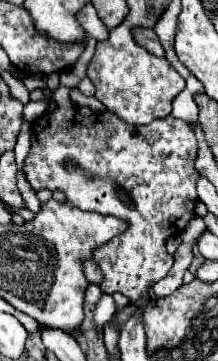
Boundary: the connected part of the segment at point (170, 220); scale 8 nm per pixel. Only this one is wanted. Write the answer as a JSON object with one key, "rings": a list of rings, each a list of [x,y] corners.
{"rings":[[[58,87],[52,93],[52,101],[56,103],[56,109],[40,115],[34,121],[32,147],[24,163],[26,179],[36,191],[62,191],[66,199],[82,211],[112,215],[126,221],[128,229],[122,235],[110,239],[106,245],[96,247],[92,251],[92,259],[98,263],[104,275],[100,283],[100,289],[104,293],[120,291],[130,299],[130,303],[146,299],[150,285],[166,277],[172,267],[172,255],[166,251],[164,241],[170,235],[176,235],[176,231],[184,229],[186,223],[194,217],[194,205],[198,201],[196,181],[200,177],[194,169],[194,159],[198,151],[194,131],[186,121],[172,115],[156,119],[150,125],[128,125],[114,113],[102,113],[100,117],[82,117],[78,109],[70,103],[68,87]]]}

